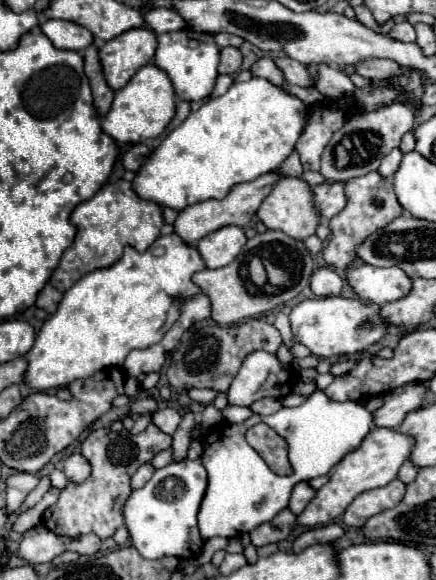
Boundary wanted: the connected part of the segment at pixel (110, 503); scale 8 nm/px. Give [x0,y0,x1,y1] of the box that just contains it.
[45,422,171,540]

